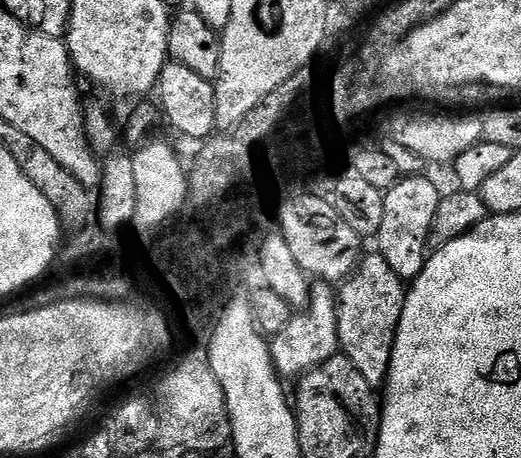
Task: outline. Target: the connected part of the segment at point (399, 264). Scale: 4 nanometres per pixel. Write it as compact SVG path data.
M427 175L409 176L396 181L396 185L384 192L382 206L382 226L374 237L380 243L378 254L390 262L390 270L398 274L400 279L411 282L419 272L425 271L426 257L430 252L428 239L434 226L434 214L438 214L438 206L442 195Z

